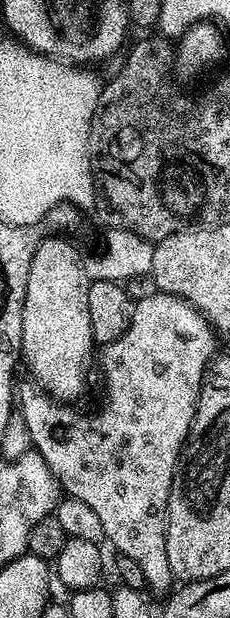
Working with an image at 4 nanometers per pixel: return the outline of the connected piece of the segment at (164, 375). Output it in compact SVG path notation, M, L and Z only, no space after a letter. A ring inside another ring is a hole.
M152 291L149 297L144 297L141 301L137 300L132 306L132 318L128 321L126 331L110 344L103 346L98 353L98 365L104 372L104 401L105 405L97 413L79 413L76 409L71 409L71 404L57 400L49 396L43 389L35 384L19 386L18 389L18 412L25 419L25 425L28 428L30 439L32 440L31 448L42 455L42 459L50 467L50 471L56 477L56 482L60 484L61 490L67 496L74 499L82 499L82 503L87 503L94 507L99 521L102 523L107 544L112 544L119 556L134 559L138 567L142 567L142 575L146 575L146 586L149 590L153 589L156 593L167 594L173 588L174 578L170 571L170 559L166 555L166 535L168 534L168 500L172 490L172 480L176 474L176 465L180 461L180 451L184 447L184 442L188 439L188 432L192 426L192 420L196 414L196 404L200 398L200 385L204 381L204 371L208 368L208 362L214 356L212 350L212 337L214 330L204 317L186 301L170 295Z

